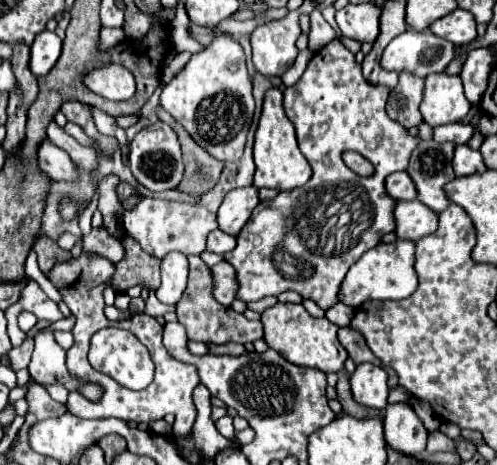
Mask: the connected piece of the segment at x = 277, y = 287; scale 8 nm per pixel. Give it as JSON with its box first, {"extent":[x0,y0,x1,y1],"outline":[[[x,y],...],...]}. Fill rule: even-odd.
{"extent":[223,40,417,310],"outline":[[[333,40],[315,52],[299,82],[285,90],[283,108],[297,130],[299,150],[311,164],[313,176],[305,186],[279,192],[275,198],[259,202],[251,214],[251,220],[239,232],[237,246],[223,256],[223,260],[235,268],[239,286],[235,294],[237,300],[253,302],[265,296],[279,296],[281,292],[293,290],[303,298],[311,298],[319,308],[329,310],[339,302],[339,286],[349,272],[349,266],[355,264],[367,250],[375,248],[383,234],[393,232],[395,220],[391,214],[395,200],[385,190],[385,178],[407,168],[417,138],[409,136],[401,124],[387,116],[387,96],[389,88],[383,88],[383,84],[367,84],[361,74],[361,64],[355,62],[355,54],[351,54],[339,40]],[[345,150],[357,150],[373,164],[375,172],[363,178],[349,170],[341,160],[341,152]]]}

